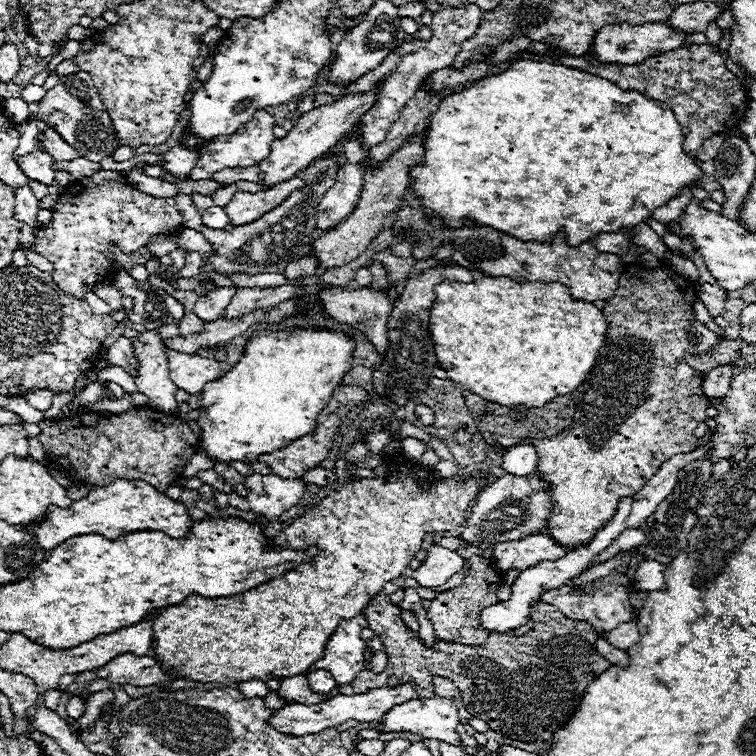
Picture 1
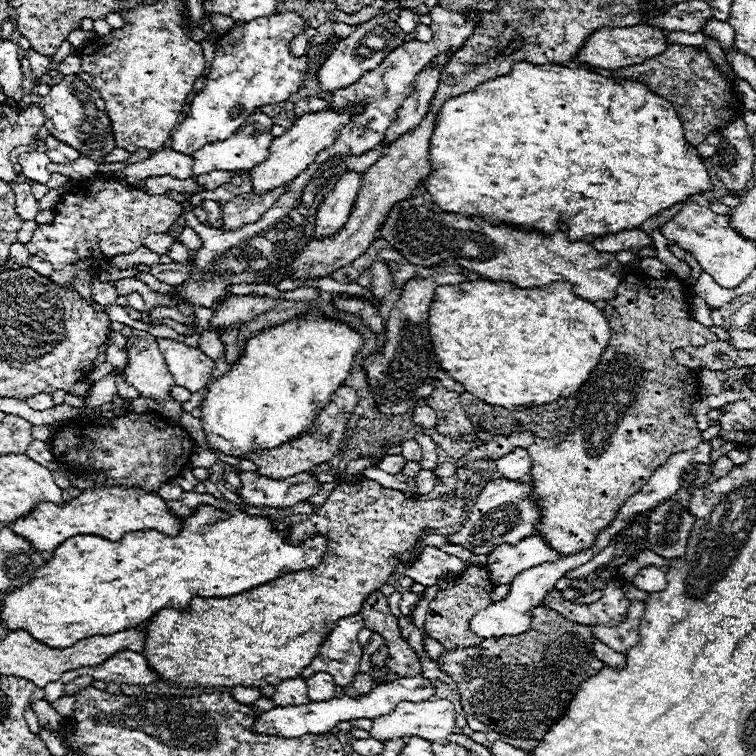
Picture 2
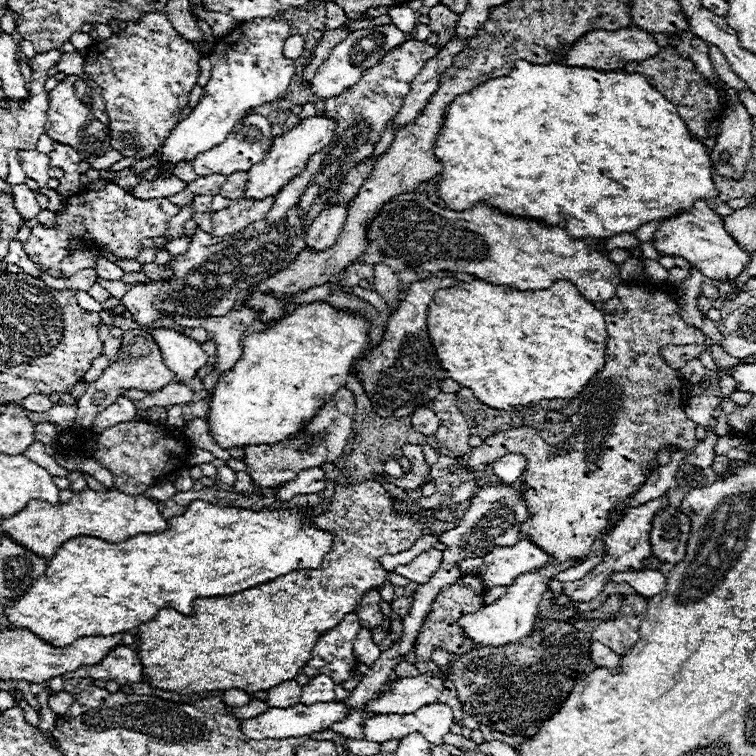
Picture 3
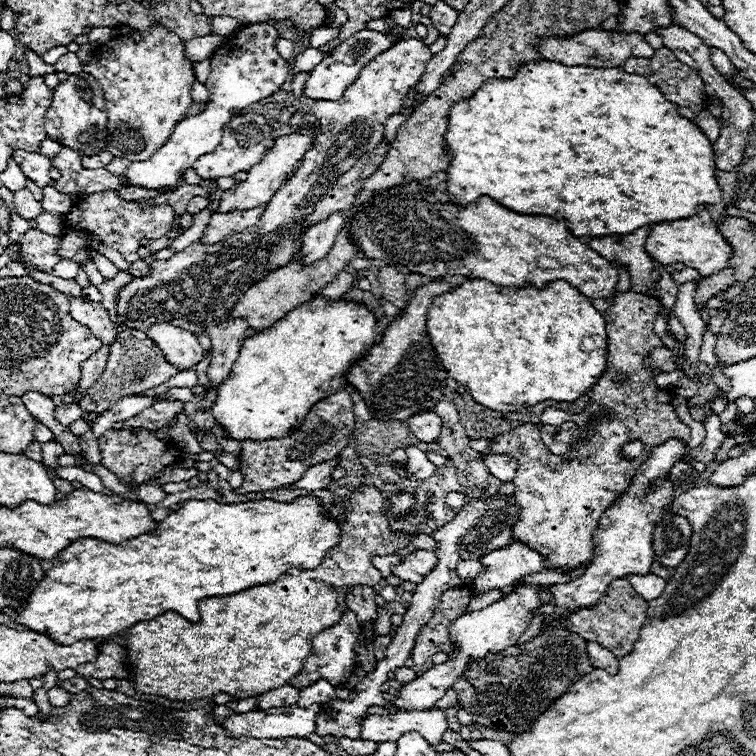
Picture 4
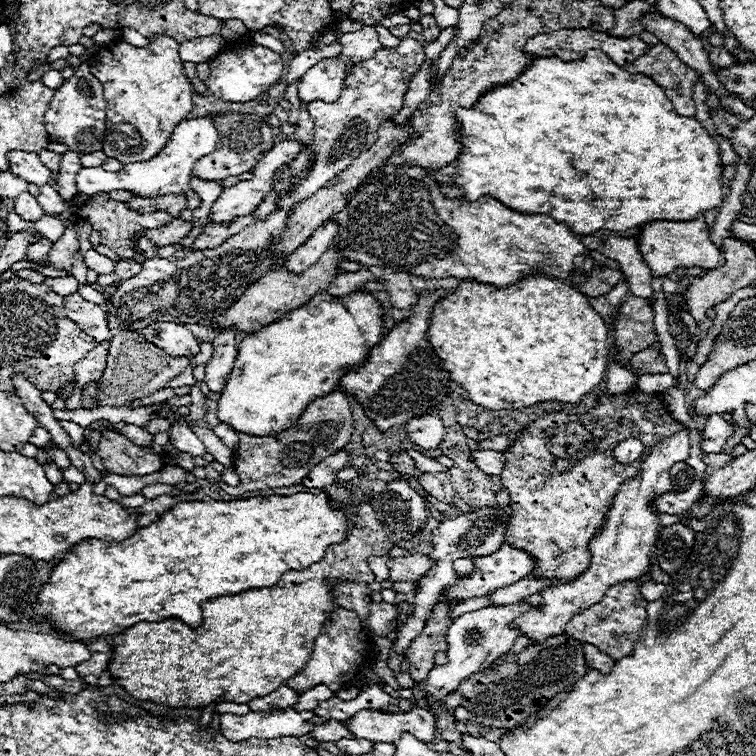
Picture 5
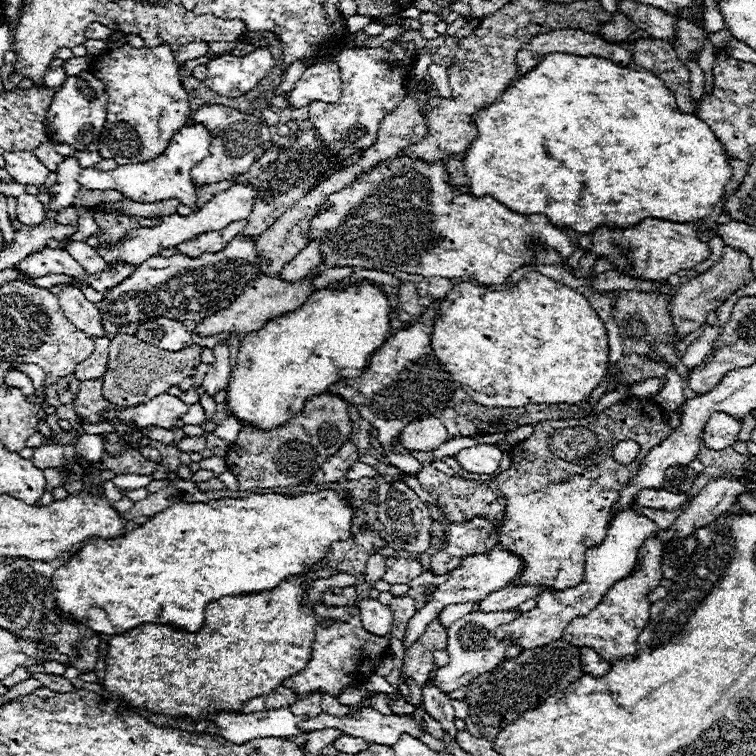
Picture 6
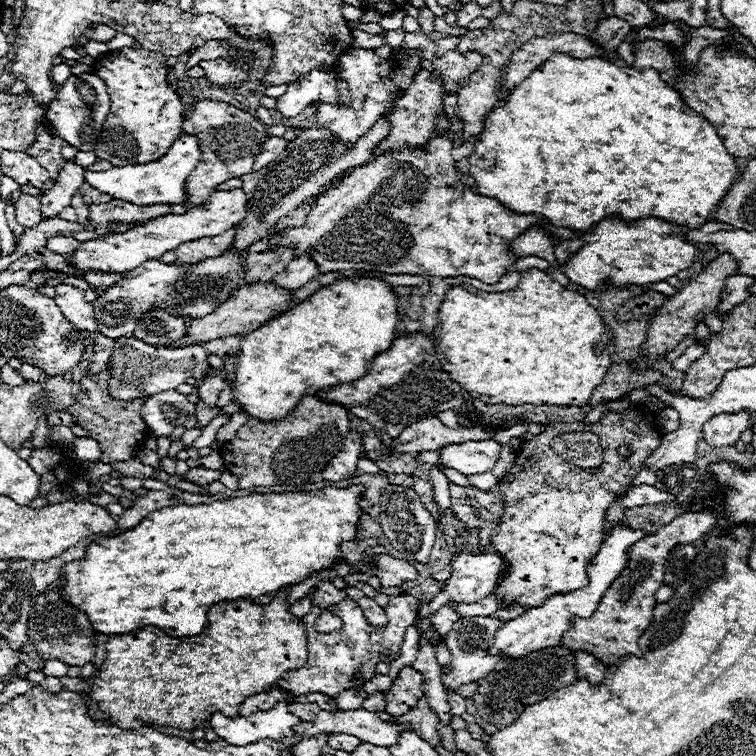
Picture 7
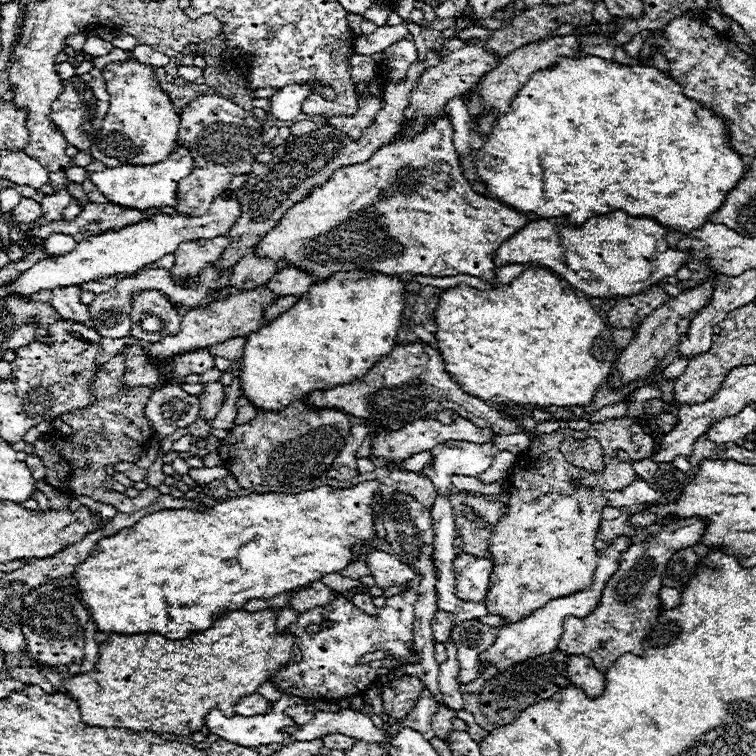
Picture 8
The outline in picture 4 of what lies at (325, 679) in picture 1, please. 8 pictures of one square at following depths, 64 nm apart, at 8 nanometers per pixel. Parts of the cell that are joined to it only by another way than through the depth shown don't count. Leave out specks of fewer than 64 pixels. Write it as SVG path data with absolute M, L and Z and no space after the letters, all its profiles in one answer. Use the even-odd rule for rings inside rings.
M320 678L320 680L316 680L312 686L300 690L300 700L296 702L296 706L308 708L308 706L312 706L312 704L326 704L326 702L332 702L334 698L336 698L334 686L332 686L328 680Z

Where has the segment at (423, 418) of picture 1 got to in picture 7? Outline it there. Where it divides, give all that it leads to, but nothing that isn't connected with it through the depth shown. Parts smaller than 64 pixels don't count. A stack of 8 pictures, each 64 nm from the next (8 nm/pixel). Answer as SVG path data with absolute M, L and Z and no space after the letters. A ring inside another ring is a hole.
M430 416L412 426L406 426L400 432L400 436L392 440L390 450L392 452L426 452L426 450L438 450L446 444L458 444L466 440L474 440L474 442L490 440L492 436L494 436L494 430L484 430L478 426L472 426L472 428L460 426L456 430L450 430L438 418Z

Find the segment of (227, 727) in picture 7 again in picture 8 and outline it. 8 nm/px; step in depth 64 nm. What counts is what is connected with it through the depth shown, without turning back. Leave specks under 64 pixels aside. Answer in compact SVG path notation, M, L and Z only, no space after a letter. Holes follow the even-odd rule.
M282 696L278 702L274 702L274 708L268 714L258 714L258 716L232 716L226 718L220 714L220 710L212 710L206 716L206 728L208 732L238 744L238 746L266 746L272 742L284 742L290 734L284 732L284 728L294 726L294 720L284 714L284 710L290 704L300 704L300 698L292 696Z

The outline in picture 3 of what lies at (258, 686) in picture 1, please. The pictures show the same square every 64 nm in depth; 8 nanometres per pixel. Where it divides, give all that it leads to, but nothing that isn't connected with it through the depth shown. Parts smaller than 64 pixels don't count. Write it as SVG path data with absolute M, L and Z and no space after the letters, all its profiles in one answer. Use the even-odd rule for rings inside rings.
M232 688L232 690L226 690L224 694L224 702L230 706L246 706L246 704L250 704L250 694L248 692L244 692L244 690L240 690L240 688Z

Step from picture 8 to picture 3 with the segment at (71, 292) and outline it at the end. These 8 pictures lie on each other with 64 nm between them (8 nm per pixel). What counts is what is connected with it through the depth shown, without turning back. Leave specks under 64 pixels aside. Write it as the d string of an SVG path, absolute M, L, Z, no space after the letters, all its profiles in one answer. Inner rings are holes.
M100 326L100 340L104 344L104 354L108 356L110 362L118 360L118 350L120 350L120 344L122 344L122 330L116 328L116 326Z

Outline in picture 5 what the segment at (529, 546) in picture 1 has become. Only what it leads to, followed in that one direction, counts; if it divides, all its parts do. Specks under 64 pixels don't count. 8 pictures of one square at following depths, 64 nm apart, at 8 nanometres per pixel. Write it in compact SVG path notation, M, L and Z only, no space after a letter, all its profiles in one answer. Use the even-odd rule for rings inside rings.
M504 544L500 550L496 550L494 554L488 554L488 556L476 556L474 558L474 564L476 564L476 572L468 578L458 578L456 580L456 586L452 588L446 588L442 592L442 596L446 596L448 600L456 598L456 600L468 600L468 598L478 598L478 596L484 596L484 594L490 594L498 588L506 588L514 582L518 582L520 578L528 576L534 572L534 566L536 566L536 560L526 552L526 550L520 550L520 548L514 548L510 544Z

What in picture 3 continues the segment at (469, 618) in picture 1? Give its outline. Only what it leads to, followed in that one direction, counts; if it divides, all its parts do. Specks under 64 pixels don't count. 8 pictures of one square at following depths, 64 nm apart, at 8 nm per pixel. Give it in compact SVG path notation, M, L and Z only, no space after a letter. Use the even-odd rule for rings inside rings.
M466 574L456 582L456 586L446 586L444 590L440 590L440 594L436 596L436 602L432 602L434 606L428 612L428 618L424 620L418 640L416 640L415 666L420 674L432 674L432 676L440 674L440 668L431 659L434 648L442 648L446 652L464 652L464 650L470 650L476 646L472 640L466 638L464 630L458 626L458 620L466 614L482 610L484 592L486 592L486 588L484 588L484 580L480 574ZM444 678L442 686L444 686L444 690L440 692L440 698L438 698L438 700L440 700L440 702L444 702L444 704L448 704L448 706L452 706L456 722L458 722L458 724L462 724L462 716L464 716L464 712L462 712L462 708L460 708L460 702L458 702L458 692L456 692L454 684L452 684L448 678Z

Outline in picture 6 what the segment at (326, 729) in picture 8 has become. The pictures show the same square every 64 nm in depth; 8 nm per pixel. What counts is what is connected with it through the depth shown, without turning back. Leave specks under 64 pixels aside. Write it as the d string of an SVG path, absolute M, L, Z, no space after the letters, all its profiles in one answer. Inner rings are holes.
M362 708L342 718L330 714L318 714L316 718L308 718L300 722L300 730L304 732L324 730L324 728L340 728L346 734L356 734L356 738L368 740L370 744L388 744L388 746L396 744L396 740L404 732L420 738L420 734L426 730L424 722L416 722L408 714L384 716L372 708Z

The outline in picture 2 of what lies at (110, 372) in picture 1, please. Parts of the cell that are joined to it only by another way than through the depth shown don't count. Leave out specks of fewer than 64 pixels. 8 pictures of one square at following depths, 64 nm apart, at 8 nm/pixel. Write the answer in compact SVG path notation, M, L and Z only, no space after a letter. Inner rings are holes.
M117 375L115 381L117 384L118 394L123 399L133 400L140 396L137 390L132 385L126 383L123 375Z

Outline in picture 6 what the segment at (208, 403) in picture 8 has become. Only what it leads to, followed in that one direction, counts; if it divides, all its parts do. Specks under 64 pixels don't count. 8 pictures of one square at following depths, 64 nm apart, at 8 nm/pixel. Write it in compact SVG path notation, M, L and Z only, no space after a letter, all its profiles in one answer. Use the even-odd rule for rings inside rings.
M222 340L220 344L216 344L214 348L214 364L208 366L208 374L202 382L202 386L206 388L206 392L210 396L214 396L220 390L226 390L228 380L230 380L230 346L226 340Z

